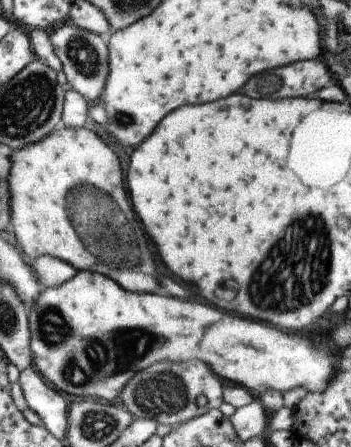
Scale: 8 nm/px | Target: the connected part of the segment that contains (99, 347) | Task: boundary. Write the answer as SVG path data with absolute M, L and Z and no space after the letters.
M79 272L75 278L59 288L43 290L37 304L31 306L31 332L33 332L33 356L35 368L45 380L53 382L57 388L75 396L97 396L103 400L121 402L123 388L141 370L151 368L159 362L185 364L187 360L205 360L219 376L235 382L237 386L247 386L259 396L265 390L277 390L285 394L297 386L307 388L307 392L323 392L333 380L335 358L327 344L313 344L307 338L279 332L279 328L265 322L257 322L235 314L221 312L209 304L189 302L173 296L159 294L139 294L121 288L121 284L101 272Z

